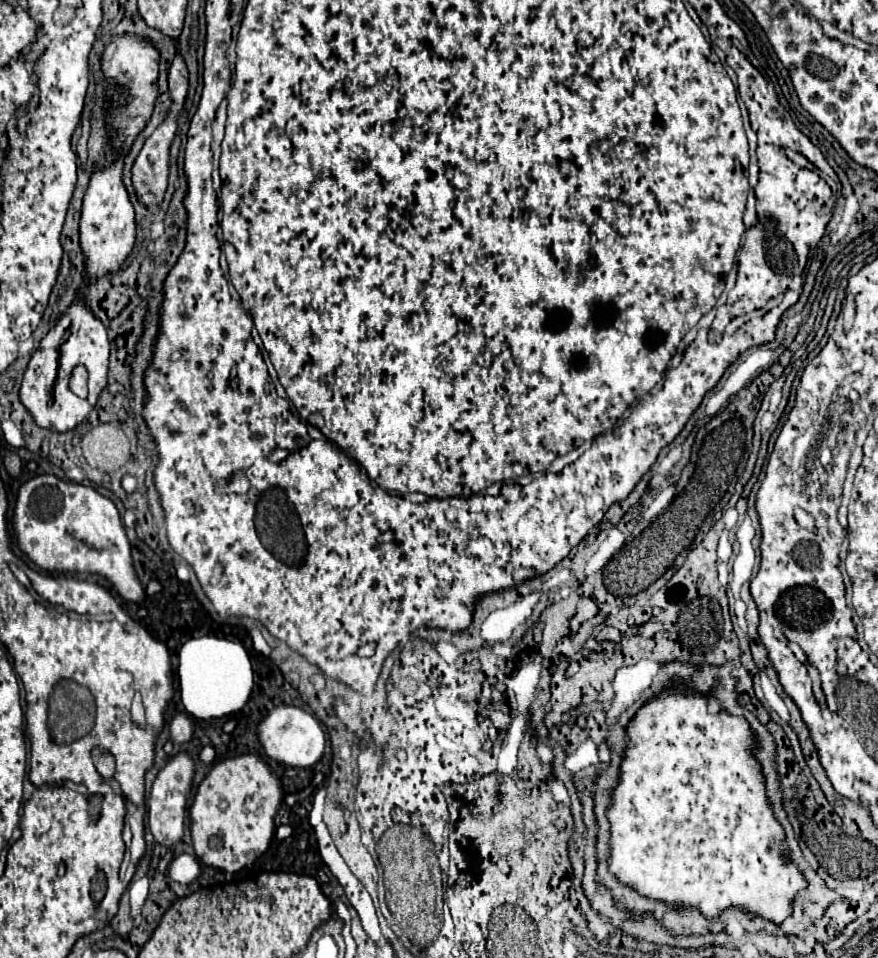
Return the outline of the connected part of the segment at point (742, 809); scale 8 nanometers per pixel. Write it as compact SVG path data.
M668 682L662 692L658 692L654 698L646 700L640 710L632 716L632 720L626 726L628 746L622 756L620 764L620 780L618 786L610 790L610 806L606 808L606 818L610 822L610 862L608 869L612 874L617 875L619 882L623 882L632 888L636 888L641 896L653 898L674 906L676 912L694 908L708 920L718 920L720 912L728 908L742 910L748 916L762 916L768 922L782 926L782 922L792 914L794 900L800 890L808 888L808 880L802 874L802 870L792 862L786 846L786 834L782 824L774 816L774 808L766 794L766 776L758 774L760 760L756 758L758 752L758 736L750 728L750 722L742 716L732 716L730 712L722 710L718 714L708 714L708 702L710 694L694 692L688 684L674 686L674 682Z

